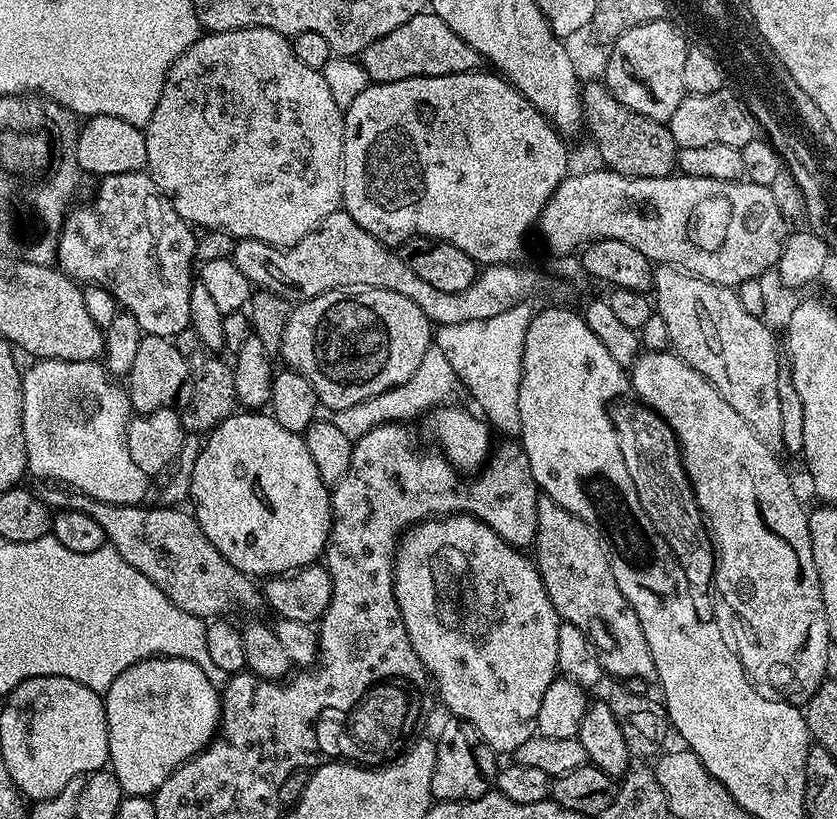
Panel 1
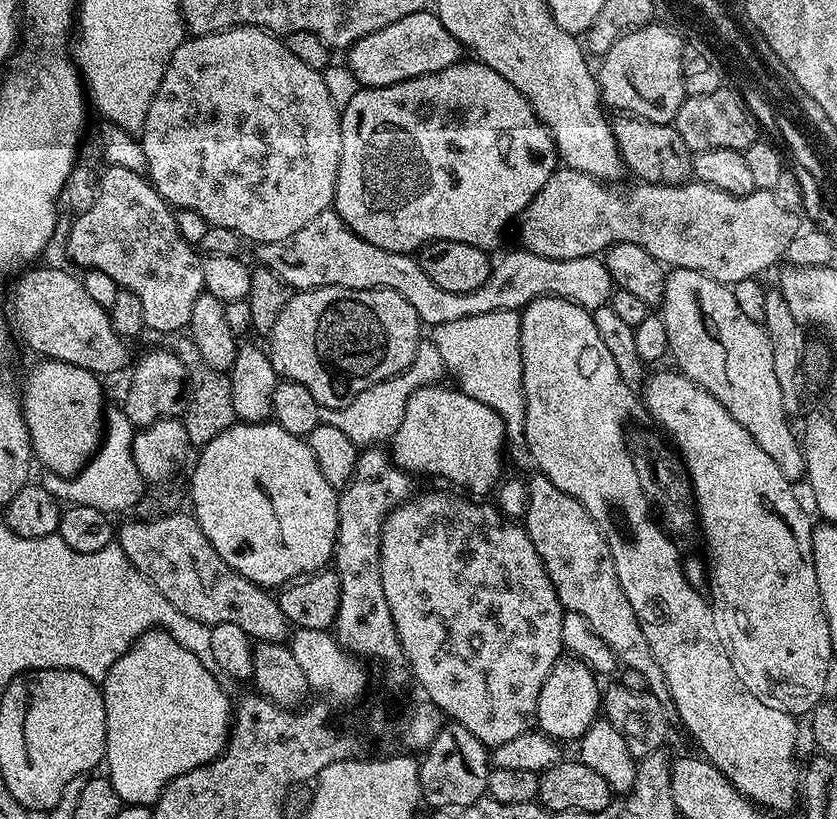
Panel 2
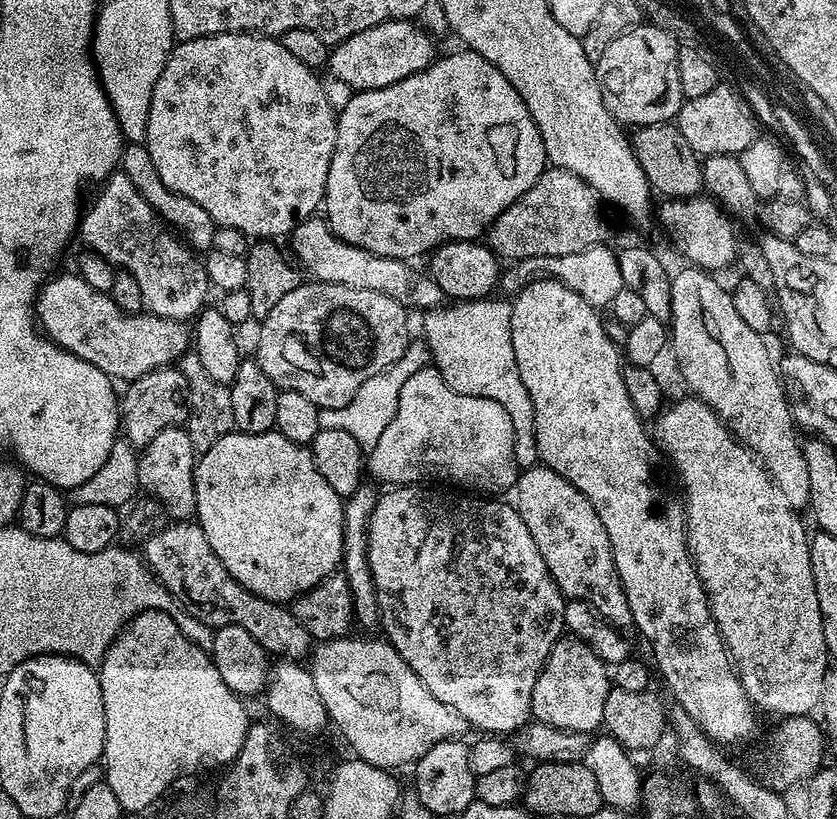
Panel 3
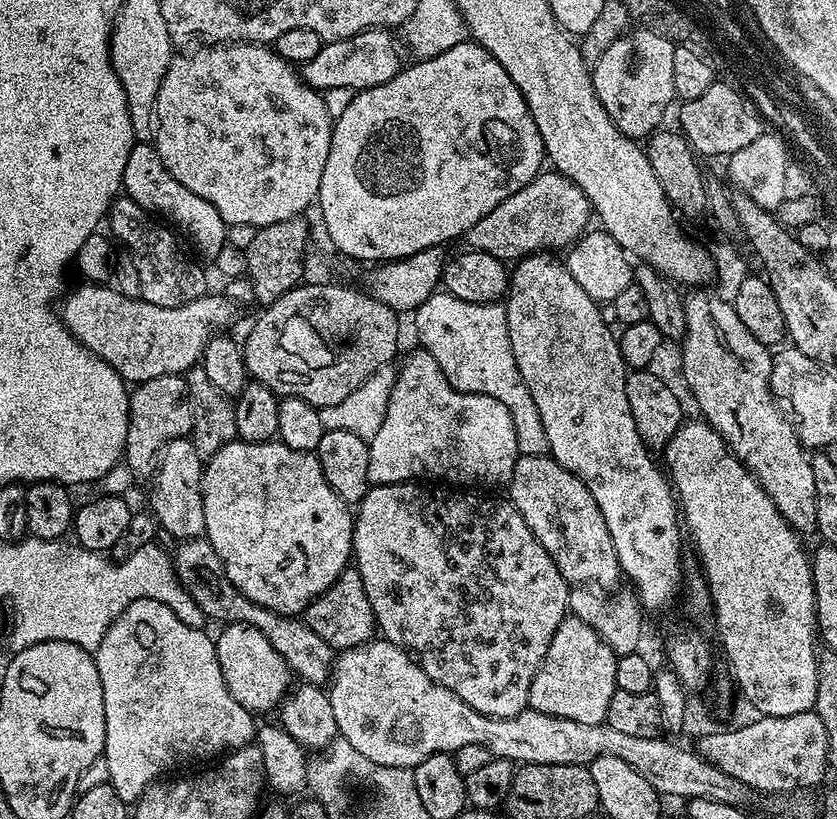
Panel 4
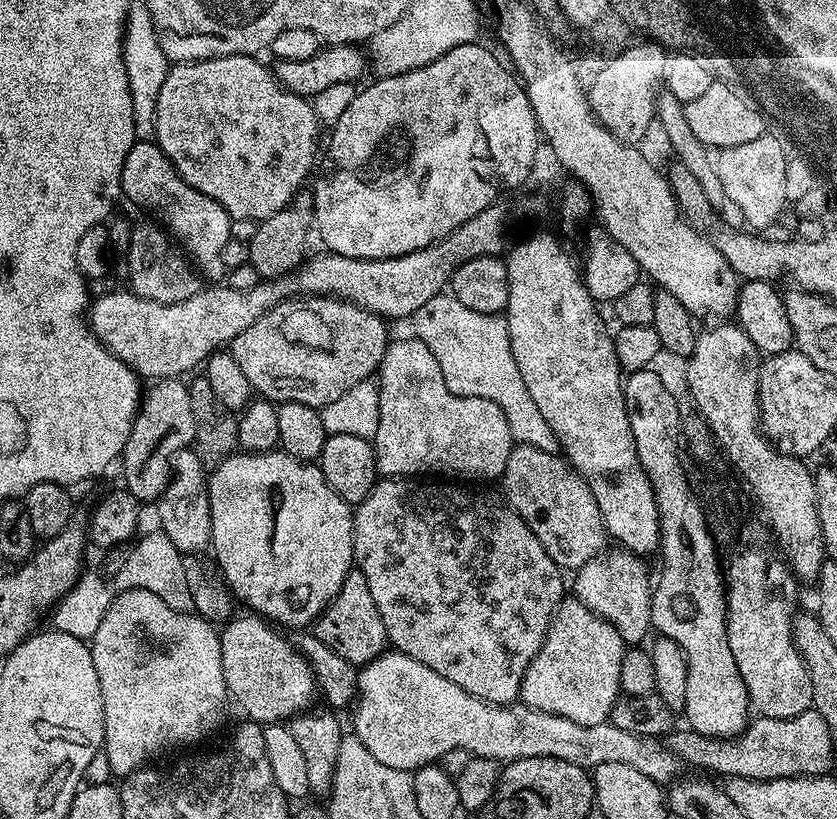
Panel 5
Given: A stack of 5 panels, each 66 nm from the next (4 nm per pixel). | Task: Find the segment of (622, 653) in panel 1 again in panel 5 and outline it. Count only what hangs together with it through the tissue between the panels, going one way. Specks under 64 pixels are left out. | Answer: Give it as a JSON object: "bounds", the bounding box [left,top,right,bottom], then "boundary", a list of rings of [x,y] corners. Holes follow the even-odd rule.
{"bounds":[502,444,606,569],"boundary":[[[516,444],[506,462],[506,470],[502,477],[503,484],[505,492],[503,495],[506,497],[508,507],[517,512],[522,518],[522,522],[526,522],[526,526],[530,526],[530,530],[534,530],[534,538],[538,538],[538,542],[542,542],[546,554],[550,558],[554,558],[554,562],[560,569],[581,568],[586,566],[586,562],[590,562],[595,556],[599,556],[605,551],[606,533],[604,519],[598,510],[598,502],[594,498],[590,486],[580,477],[579,472],[573,470],[563,455],[538,450],[529,444]]]}

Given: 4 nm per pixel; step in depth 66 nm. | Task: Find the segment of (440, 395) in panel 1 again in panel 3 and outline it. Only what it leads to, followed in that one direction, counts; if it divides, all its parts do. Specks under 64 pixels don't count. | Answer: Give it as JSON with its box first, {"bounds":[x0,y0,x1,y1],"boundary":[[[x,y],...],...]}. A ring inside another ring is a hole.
{"bounds":[318,339,429,450],"boundary":[[[413,339],[409,343],[408,349],[402,354],[402,358],[398,358],[398,362],[386,366],[386,370],[382,370],[382,374],[374,374],[374,378],[362,382],[362,386],[358,386],[354,398],[350,398],[350,402],[346,402],[346,406],[321,408],[318,414],[321,428],[346,430],[346,434],[351,434],[354,442],[358,442],[358,446],[365,450],[378,446],[378,438],[382,438],[386,426],[390,426],[390,422],[394,419],[394,410],[398,410],[398,397],[402,394],[402,386],[406,386],[406,382],[414,374],[418,374],[418,370],[429,367],[429,364],[427,344],[423,339]]]}

